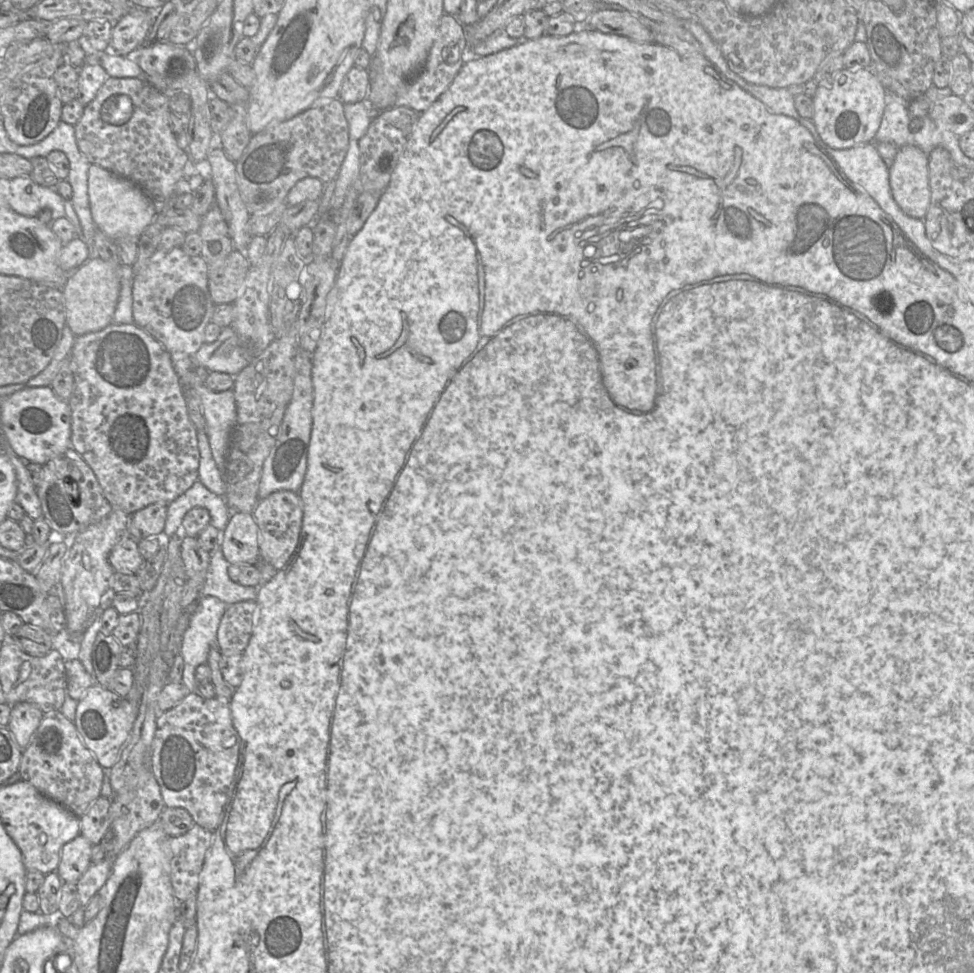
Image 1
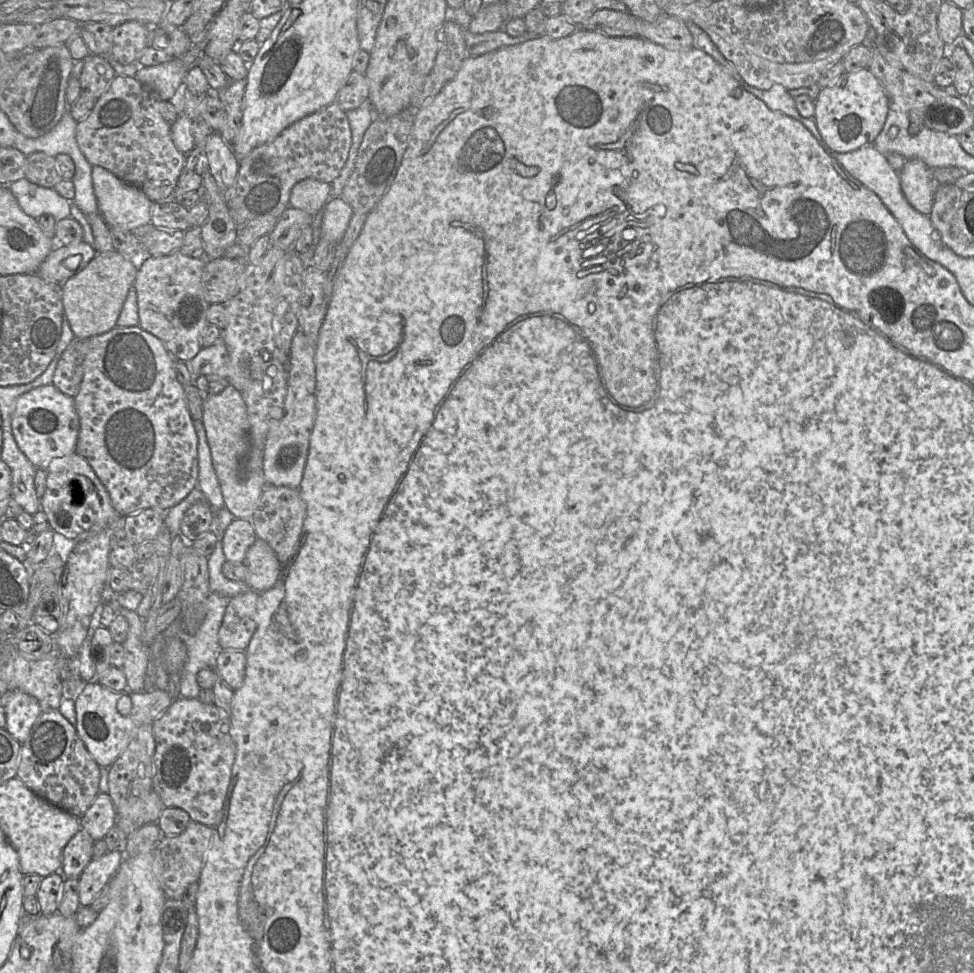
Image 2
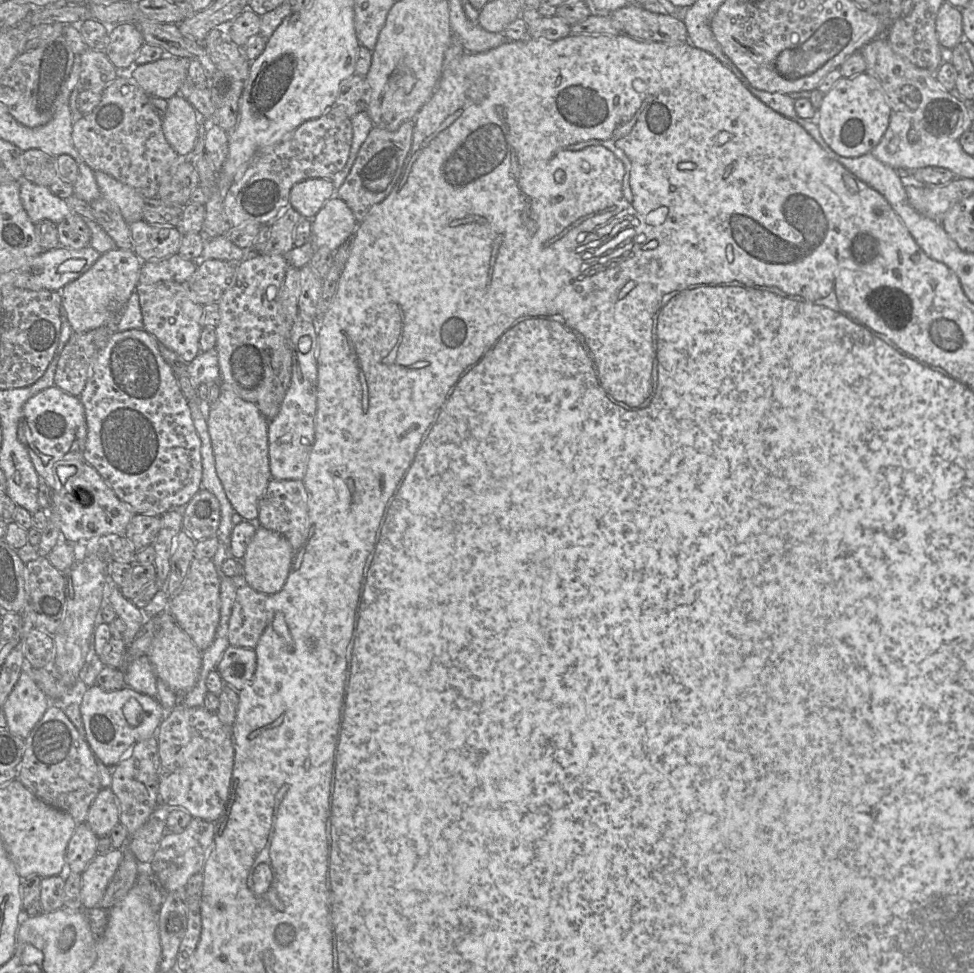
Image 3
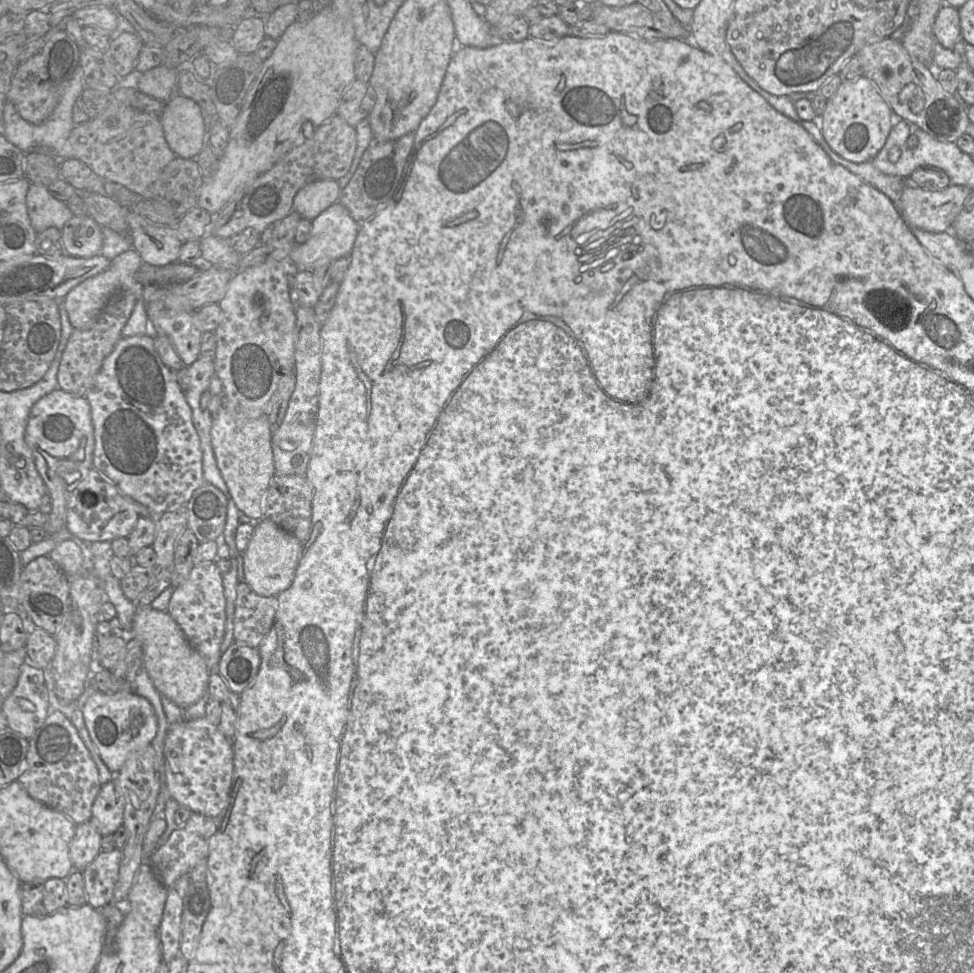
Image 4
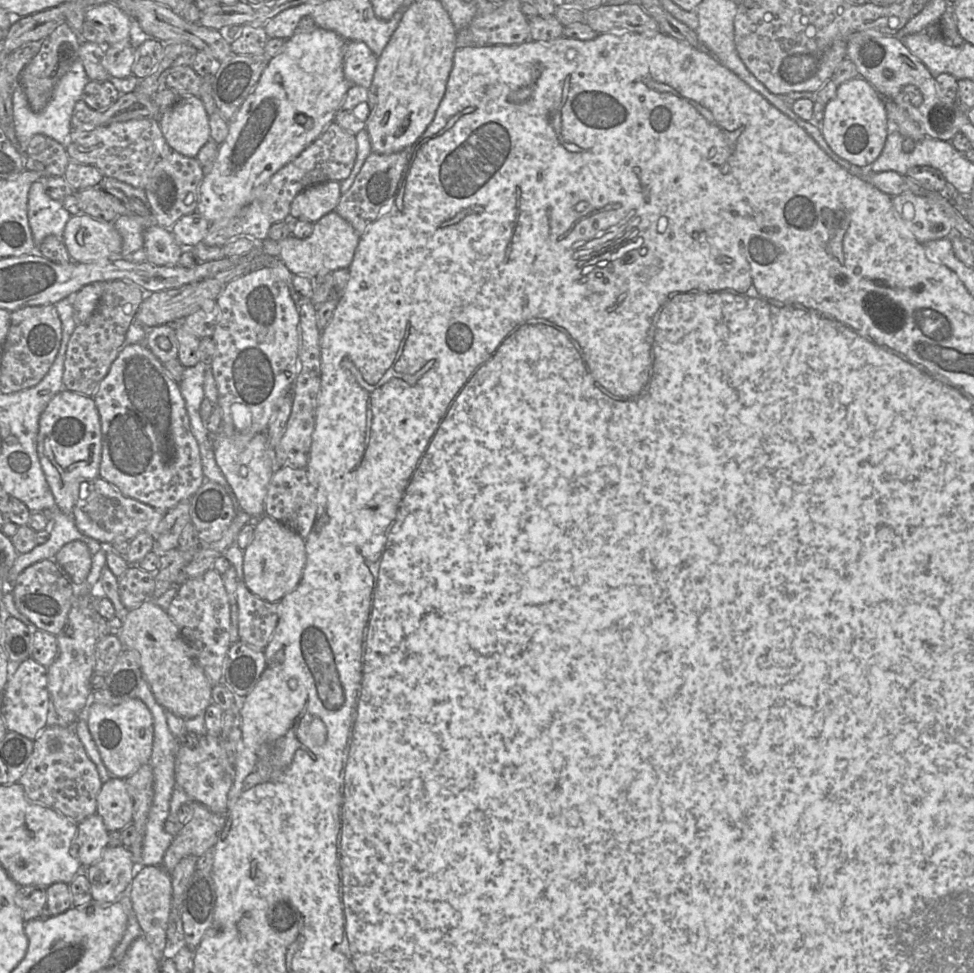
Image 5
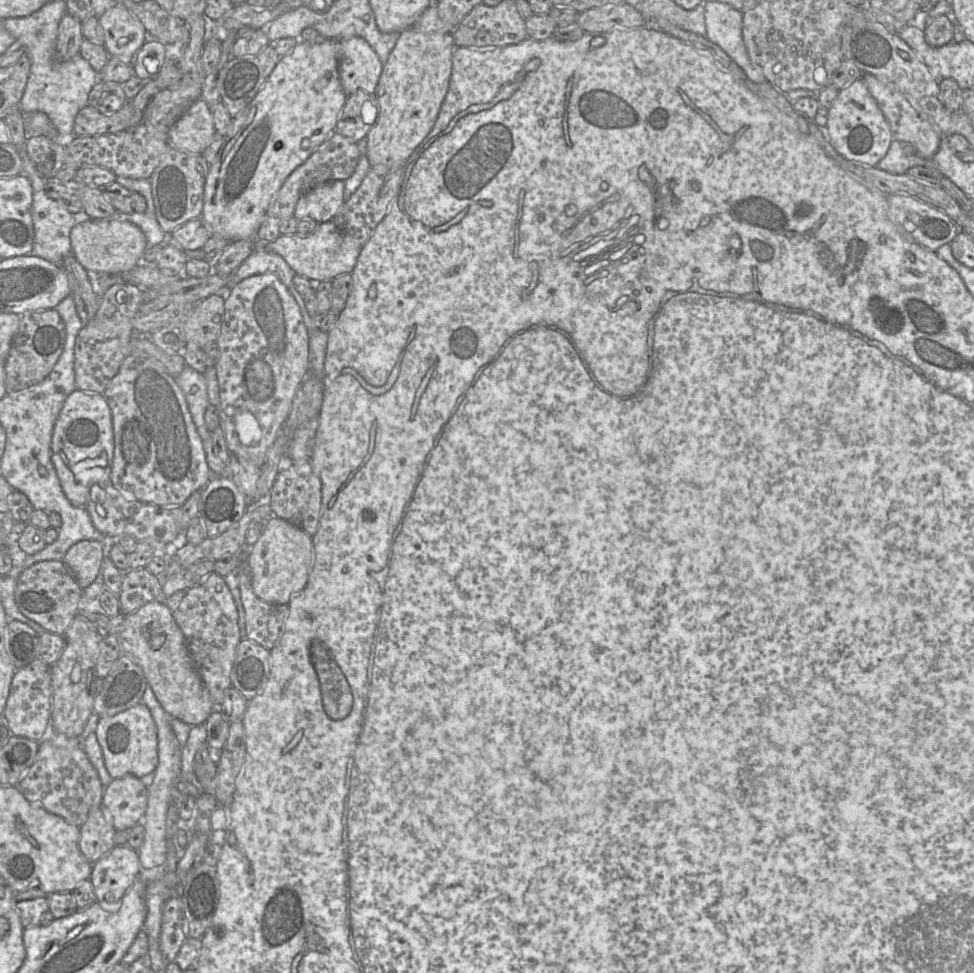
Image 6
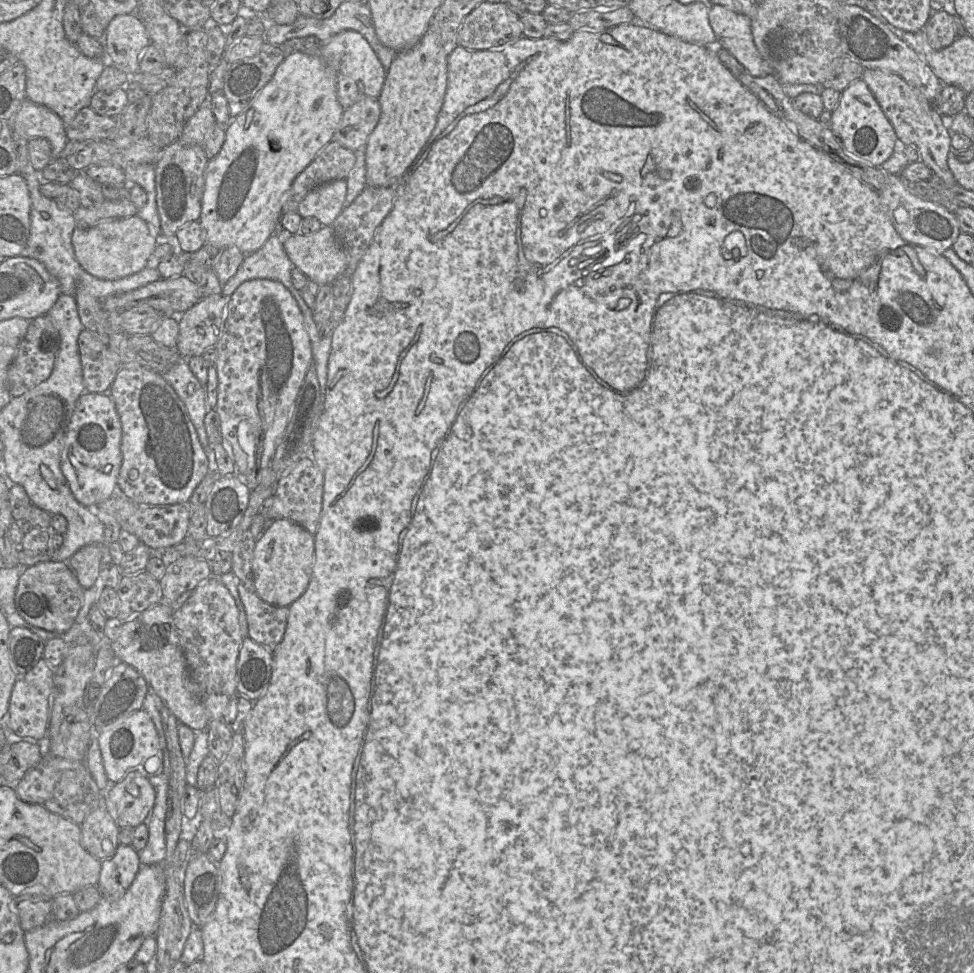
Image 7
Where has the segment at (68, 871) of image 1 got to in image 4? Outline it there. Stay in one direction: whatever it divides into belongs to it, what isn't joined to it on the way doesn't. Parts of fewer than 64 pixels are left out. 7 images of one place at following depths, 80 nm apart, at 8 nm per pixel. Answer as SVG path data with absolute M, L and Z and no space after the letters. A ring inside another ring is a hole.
M92 822L77 824L75 835L70 843L69 857L74 870L83 872L101 852L102 835Z

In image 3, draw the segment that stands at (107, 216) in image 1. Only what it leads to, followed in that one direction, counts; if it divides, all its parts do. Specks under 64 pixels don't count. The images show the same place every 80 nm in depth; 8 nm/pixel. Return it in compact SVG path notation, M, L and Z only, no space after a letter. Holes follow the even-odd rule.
M102 171L94 172L101 198L113 202L130 225L143 219L144 197L134 188Z

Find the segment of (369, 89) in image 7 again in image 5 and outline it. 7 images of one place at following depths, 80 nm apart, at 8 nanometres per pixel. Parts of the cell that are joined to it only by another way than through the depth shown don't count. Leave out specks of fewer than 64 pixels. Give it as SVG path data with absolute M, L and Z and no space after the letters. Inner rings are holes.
M346 41L343 70L348 82L369 89L377 67L377 59L364 42Z

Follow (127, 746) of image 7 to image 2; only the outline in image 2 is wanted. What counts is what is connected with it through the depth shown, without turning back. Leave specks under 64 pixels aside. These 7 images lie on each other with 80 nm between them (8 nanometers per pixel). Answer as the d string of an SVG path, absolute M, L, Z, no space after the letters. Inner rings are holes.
M99 681L88 682L75 701L77 733L90 755L101 768L109 768L135 737L144 724L153 724L172 704L173 699L167 691L153 689L145 692L115 692L102 686Z

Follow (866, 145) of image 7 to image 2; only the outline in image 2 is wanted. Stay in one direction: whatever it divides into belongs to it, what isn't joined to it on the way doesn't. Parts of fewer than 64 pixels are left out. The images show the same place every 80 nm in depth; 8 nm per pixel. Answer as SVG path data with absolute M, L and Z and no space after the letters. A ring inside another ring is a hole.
M867 69L844 72L830 86L822 88L814 101L814 121L828 148L850 152L873 145L885 123L890 98L880 81Z

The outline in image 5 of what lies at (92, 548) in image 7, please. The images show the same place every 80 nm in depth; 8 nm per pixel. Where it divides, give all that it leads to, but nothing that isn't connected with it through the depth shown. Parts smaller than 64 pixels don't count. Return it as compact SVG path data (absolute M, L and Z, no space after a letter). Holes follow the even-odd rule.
M82 541L65 544L56 554L54 560L70 577L74 585L84 583L91 571L92 554Z

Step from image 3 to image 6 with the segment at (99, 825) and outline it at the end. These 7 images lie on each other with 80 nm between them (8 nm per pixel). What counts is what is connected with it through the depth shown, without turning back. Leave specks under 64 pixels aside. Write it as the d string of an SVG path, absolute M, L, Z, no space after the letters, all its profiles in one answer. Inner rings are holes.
M133 775L113 779L104 788L102 807L107 811L116 830L131 829L141 823L148 805L148 788L143 779Z

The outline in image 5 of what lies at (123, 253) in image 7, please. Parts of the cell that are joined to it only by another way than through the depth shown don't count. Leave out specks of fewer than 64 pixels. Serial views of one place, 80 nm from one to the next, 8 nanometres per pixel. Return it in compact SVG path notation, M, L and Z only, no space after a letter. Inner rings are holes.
M87 214L71 216L63 242L70 257L78 263L122 259L122 237L114 223L99 222Z

